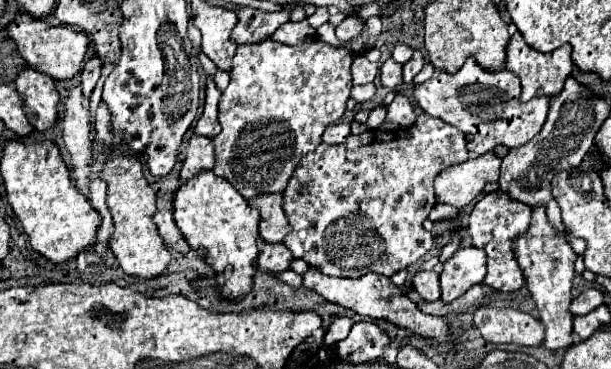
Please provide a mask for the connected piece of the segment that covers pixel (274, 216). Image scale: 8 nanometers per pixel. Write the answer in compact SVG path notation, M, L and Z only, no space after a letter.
M258 195L258 199L248 199L248 205L260 211L260 237L268 243L280 243L290 231L282 209L282 195Z

